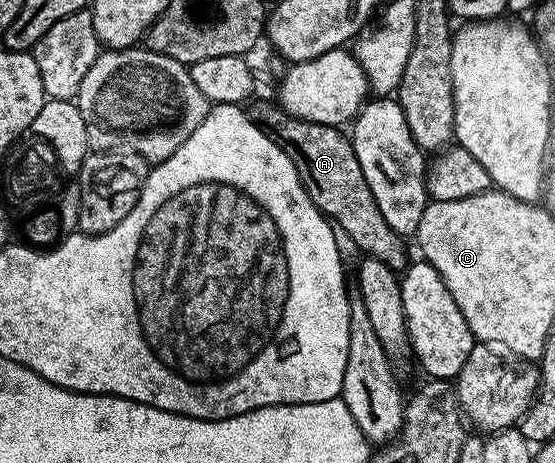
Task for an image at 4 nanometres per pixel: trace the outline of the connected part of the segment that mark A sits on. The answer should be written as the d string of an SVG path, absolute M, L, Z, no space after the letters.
M256 101L248 106L249 117L267 139L274 141L289 156L314 207L324 213L342 234L345 232L362 249L365 257L374 257L387 263L387 267L404 270L411 261L411 257L405 254L406 242L391 231L387 219L383 219L383 211L379 211L371 187L367 187L367 179L363 179L363 167L359 167L359 159L355 159L352 140L346 134L344 137L338 126L300 121L280 104Z

